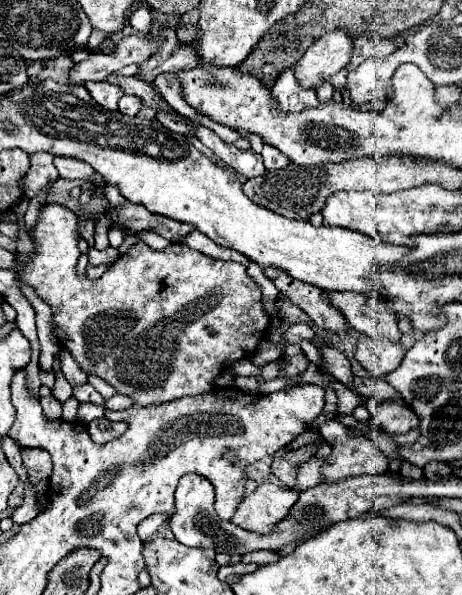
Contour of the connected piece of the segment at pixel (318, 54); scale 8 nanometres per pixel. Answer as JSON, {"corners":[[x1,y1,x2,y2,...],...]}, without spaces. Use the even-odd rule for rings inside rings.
{"corners":[[330,30,318,38,294,66,294,76,302,88,318,88,340,72,352,54,352,36,344,30]]}

